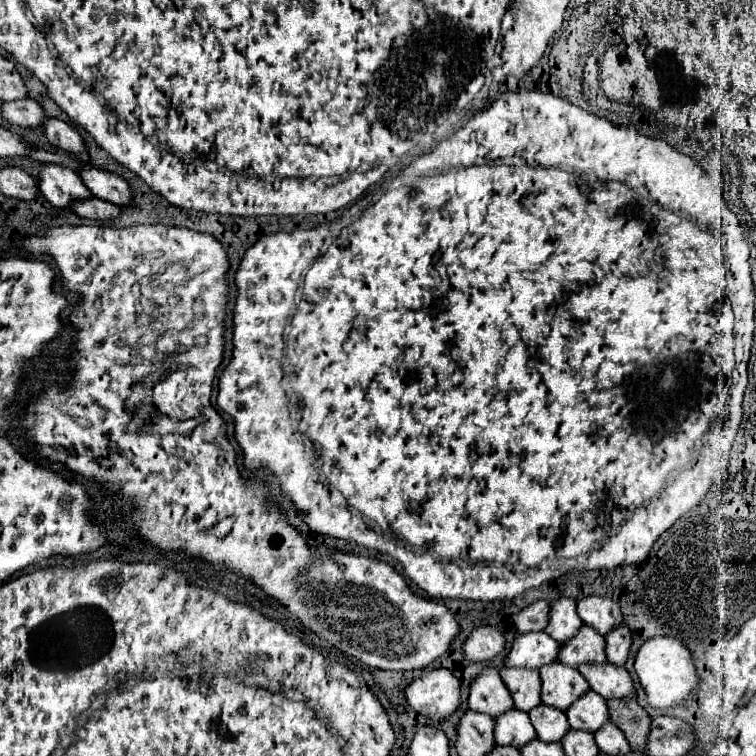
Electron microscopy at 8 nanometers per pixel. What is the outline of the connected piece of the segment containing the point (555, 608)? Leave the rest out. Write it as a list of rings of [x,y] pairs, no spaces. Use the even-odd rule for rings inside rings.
[[[560,598],[560,600],[552,602],[550,624],[546,628],[546,634],[564,644],[566,640],[572,640],[578,634],[582,624],[584,622],[580,620],[580,616],[576,612],[576,600]]]

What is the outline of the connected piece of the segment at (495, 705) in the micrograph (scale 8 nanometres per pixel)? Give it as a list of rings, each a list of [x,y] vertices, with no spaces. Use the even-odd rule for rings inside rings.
[[[484,668],[482,674],[472,682],[468,696],[470,710],[492,716],[494,720],[514,708],[514,700],[496,668]]]

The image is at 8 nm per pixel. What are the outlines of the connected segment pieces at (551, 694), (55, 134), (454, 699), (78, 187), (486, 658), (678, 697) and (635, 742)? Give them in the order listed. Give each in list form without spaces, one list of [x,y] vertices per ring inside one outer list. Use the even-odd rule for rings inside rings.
[[[560,662],[548,664],[546,668],[540,668],[540,676],[542,676],[542,704],[558,708],[562,712],[566,712],[580,696],[584,696],[590,690],[590,684],[586,682],[586,678],[576,668],[566,668]]]
[[[56,118],[48,120],[44,126],[44,132],[46,132],[46,138],[50,140],[50,144],[54,144],[66,152],[72,152],[72,154],[86,152],[86,144],[84,144],[84,138],[80,136],[80,132],[62,120],[56,120]]]
[[[426,668],[408,684],[406,700],[430,720],[450,718],[460,706],[460,680],[446,668]]]
[[[58,164],[42,166],[40,192],[56,208],[70,208],[72,202],[92,198],[92,192],[86,188],[80,174]]]
[[[480,626],[464,642],[464,654],[472,662],[490,662],[506,646],[504,634],[496,626]]]
[[[656,636],[642,644],[638,658],[636,658],[636,672],[640,676],[642,688],[648,694],[648,702],[654,708],[678,706],[700,684],[700,678],[698,678],[694,660],[692,660],[692,652],[682,642],[678,642],[676,638],[670,638],[670,636]]]
[[[612,700],[608,704],[610,704],[612,722],[624,732],[632,750],[646,754],[646,740],[652,722],[646,710],[638,706],[636,700]]]

